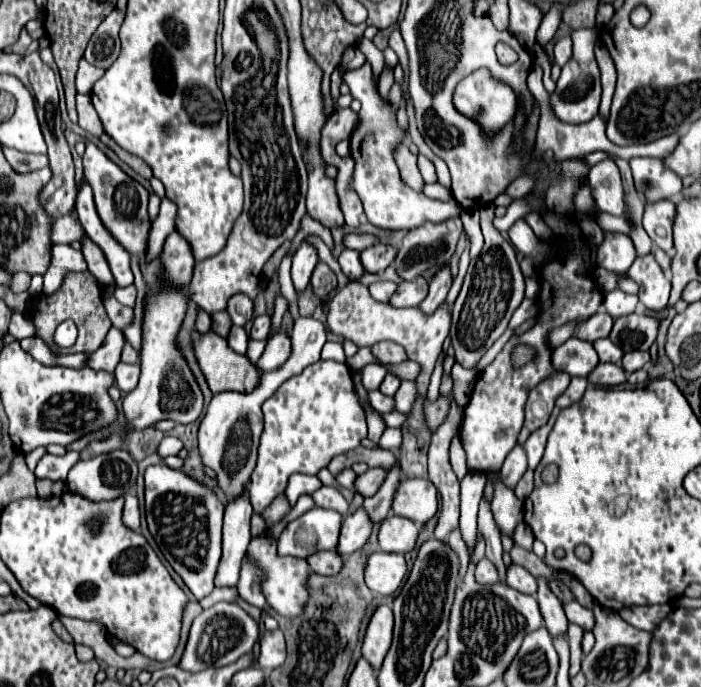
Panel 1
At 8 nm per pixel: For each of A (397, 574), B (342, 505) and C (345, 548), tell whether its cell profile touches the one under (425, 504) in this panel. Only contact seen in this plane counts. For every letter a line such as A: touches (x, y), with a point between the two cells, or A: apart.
A: apart
B: apart
C: apart

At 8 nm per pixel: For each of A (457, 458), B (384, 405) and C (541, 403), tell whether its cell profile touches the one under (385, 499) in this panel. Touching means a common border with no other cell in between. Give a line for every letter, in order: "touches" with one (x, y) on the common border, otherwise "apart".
A: apart
B: apart
C: apart

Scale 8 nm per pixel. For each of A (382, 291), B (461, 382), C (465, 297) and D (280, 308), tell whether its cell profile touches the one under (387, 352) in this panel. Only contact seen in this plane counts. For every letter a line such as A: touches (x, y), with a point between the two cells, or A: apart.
A: apart
B: apart
C: apart
D: apart

